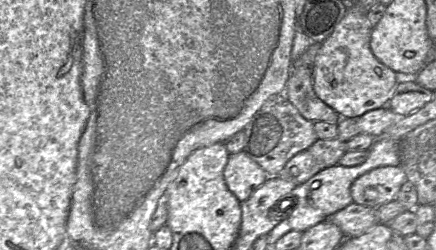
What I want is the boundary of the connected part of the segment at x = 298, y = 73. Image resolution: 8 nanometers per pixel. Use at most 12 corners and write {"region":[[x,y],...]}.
{"region":[[295,67],[285,92],[305,119],[341,116],[315,94],[312,68]]}

